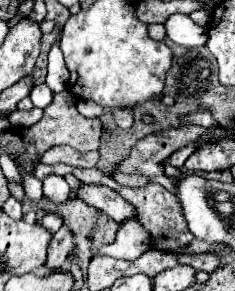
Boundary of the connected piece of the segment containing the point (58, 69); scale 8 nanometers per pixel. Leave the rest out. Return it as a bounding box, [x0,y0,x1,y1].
[45,38,69,92]

